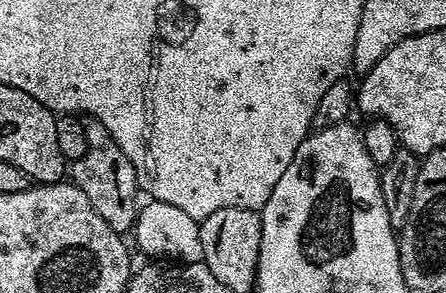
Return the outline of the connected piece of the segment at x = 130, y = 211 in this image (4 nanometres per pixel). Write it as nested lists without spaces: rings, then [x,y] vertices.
[[[87,118],[83,122],[83,127],[87,151],[85,156],[81,156],[81,160],[70,163],[70,181],[78,190],[85,192],[85,200],[93,204],[97,216],[101,216],[101,220],[105,220],[109,228],[113,228],[120,236],[126,235],[126,230],[128,233],[134,227],[137,217],[135,166],[129,160],[129,156],[121,152],[117,140],[109,136],[109,128],[105,128],[105,124],[101,124],[95,118]]]

